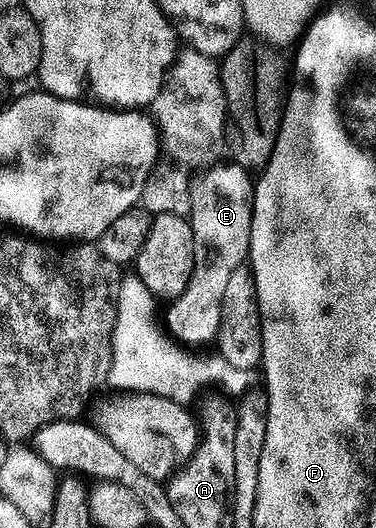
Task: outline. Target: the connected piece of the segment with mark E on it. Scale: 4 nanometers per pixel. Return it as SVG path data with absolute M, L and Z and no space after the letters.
M220 163L212 165L194 182L191 192L191 212L189 220L193 231L193 271L189 283L181 296L174 298L167 309L165 329L176 342L187 345L203 345L206 341L214 342L219 335L221 323L221 295L225 295L227 280L233 271L244 268L248 260L249 239L251 238L251 195L253 177L242 164Z

